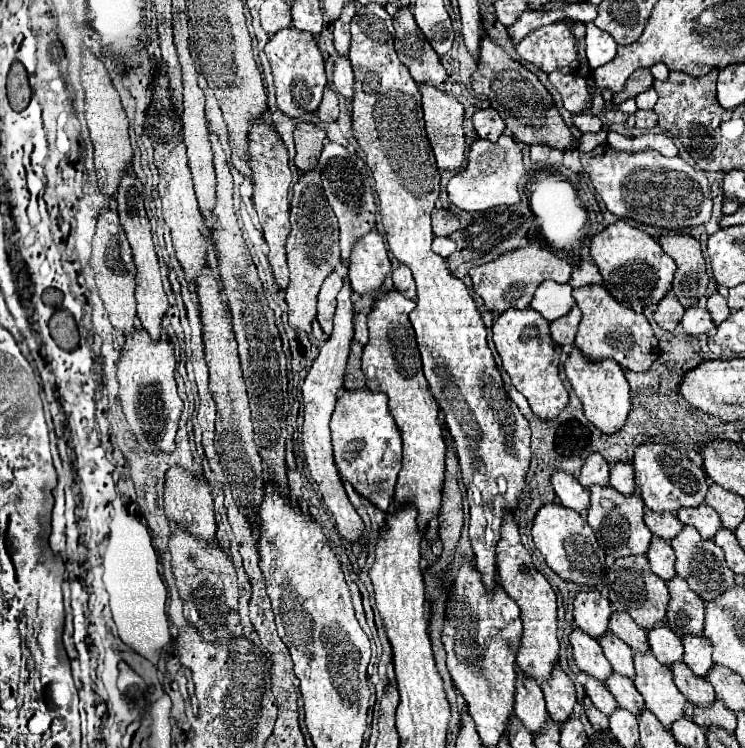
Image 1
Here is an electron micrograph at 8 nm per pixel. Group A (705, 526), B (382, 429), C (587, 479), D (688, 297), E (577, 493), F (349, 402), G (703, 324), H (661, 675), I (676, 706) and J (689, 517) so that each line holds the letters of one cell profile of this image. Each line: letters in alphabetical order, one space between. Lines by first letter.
A J
B F
C
D
E
G
H I

